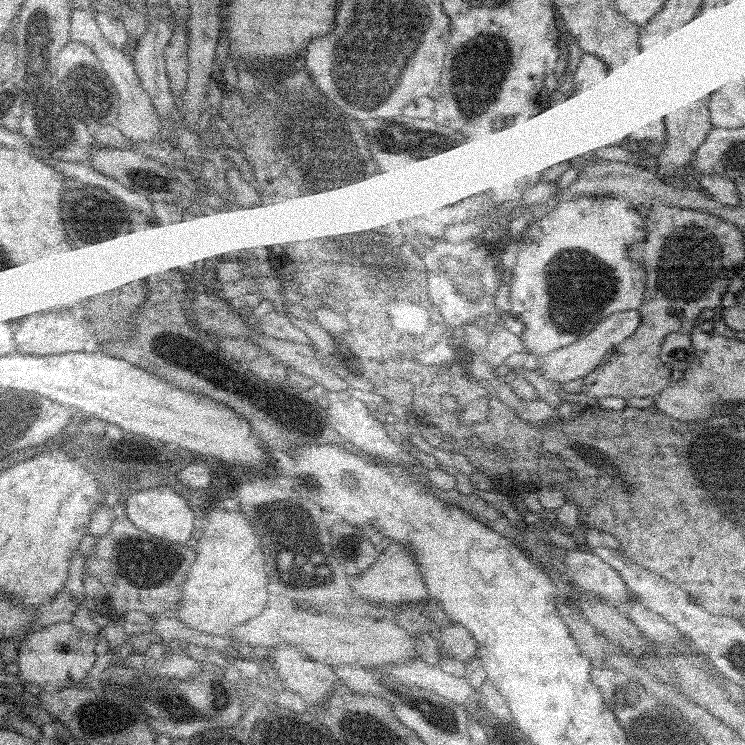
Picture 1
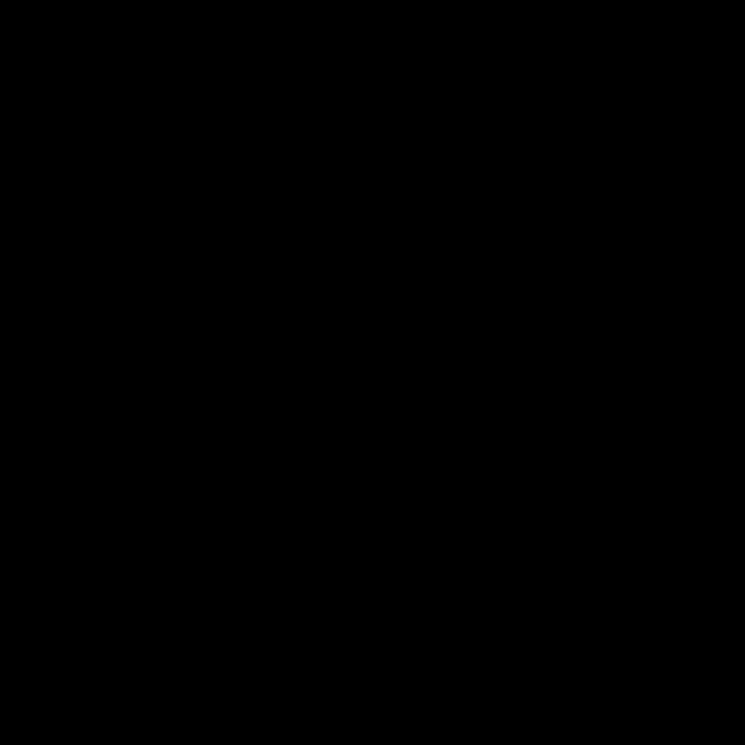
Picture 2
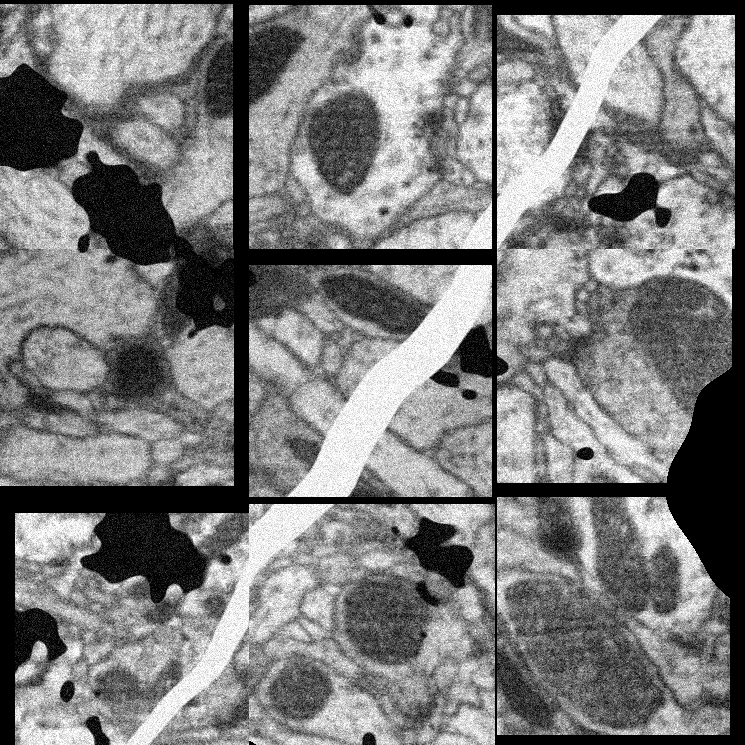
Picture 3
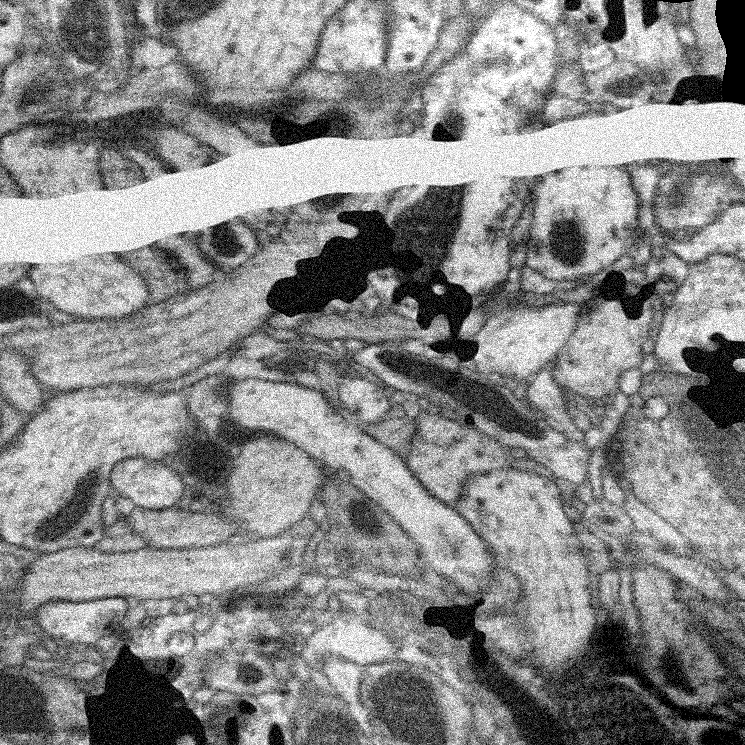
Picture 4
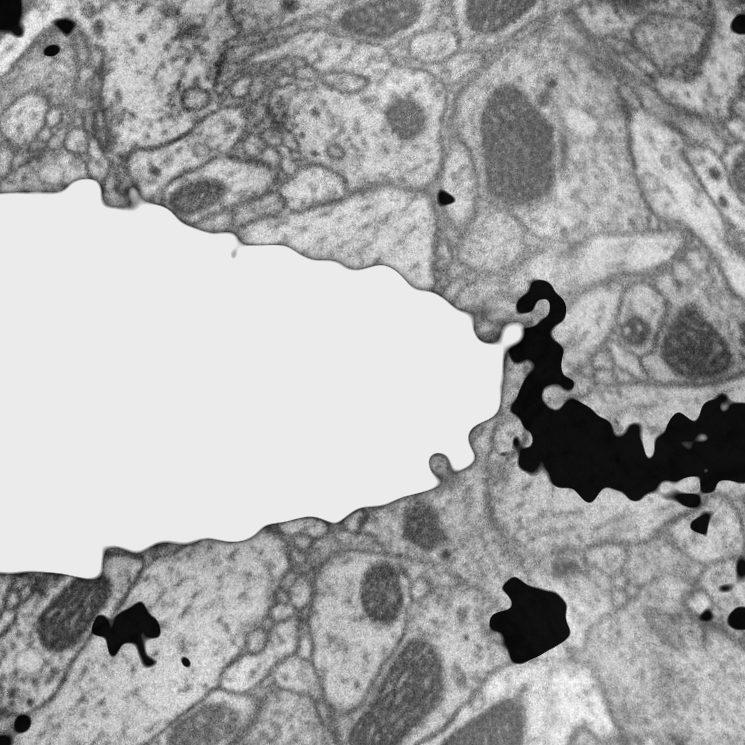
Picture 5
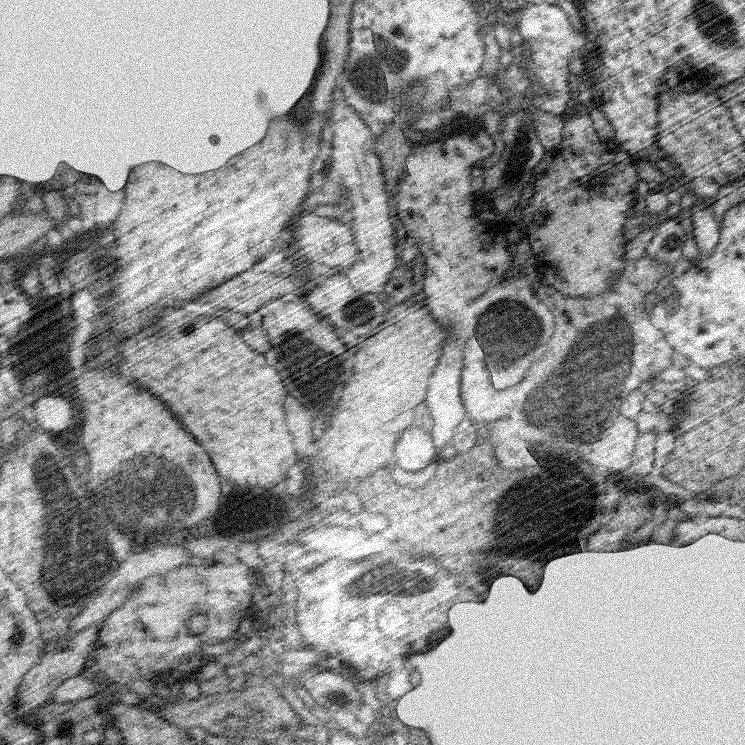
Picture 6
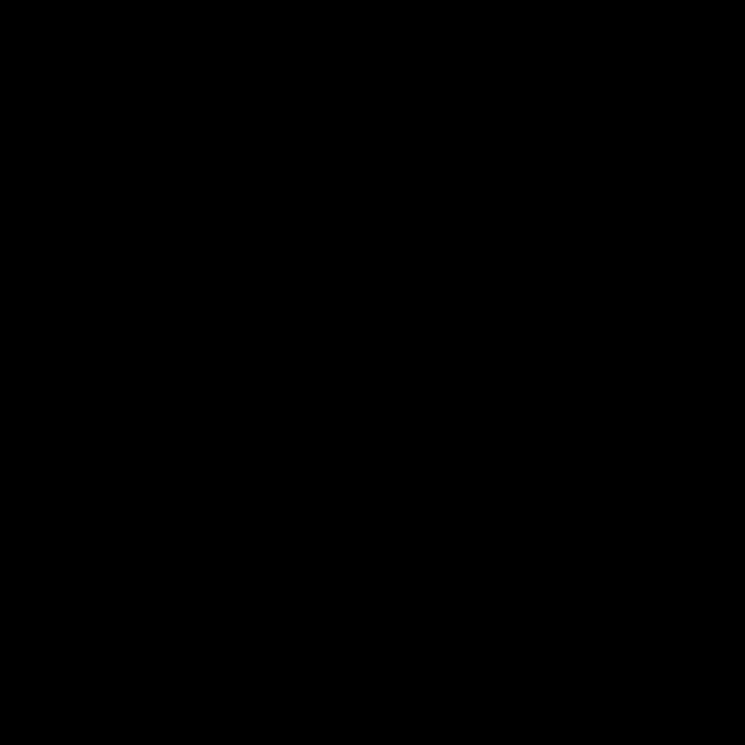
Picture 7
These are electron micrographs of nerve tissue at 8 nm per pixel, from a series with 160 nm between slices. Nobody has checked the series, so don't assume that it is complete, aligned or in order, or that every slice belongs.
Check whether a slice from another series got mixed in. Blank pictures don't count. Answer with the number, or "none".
5

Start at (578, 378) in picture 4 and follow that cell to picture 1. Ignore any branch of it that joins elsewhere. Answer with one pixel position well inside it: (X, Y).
(692, 256)

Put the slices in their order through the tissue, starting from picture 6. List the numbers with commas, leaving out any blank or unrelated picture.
6, 3, 4, 1

